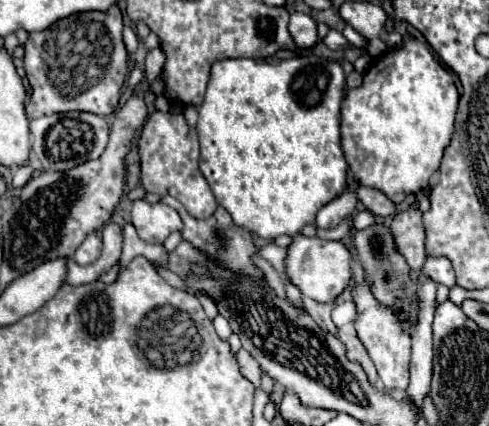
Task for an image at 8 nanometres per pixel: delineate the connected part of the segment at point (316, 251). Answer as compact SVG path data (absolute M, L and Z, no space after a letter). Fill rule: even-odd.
M296 235L288 247L286 273L290 281L302 291L304 297L310 297L320 303L334 301L350 283L352 277L352 253L342 241L324 241L320 237Z

